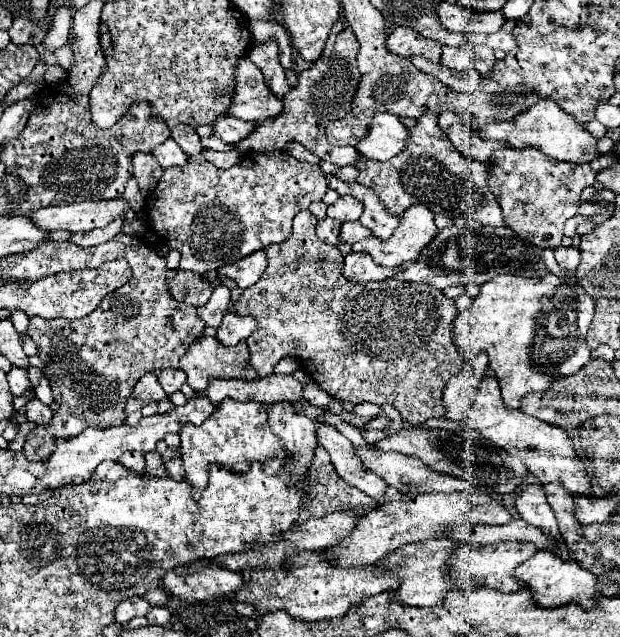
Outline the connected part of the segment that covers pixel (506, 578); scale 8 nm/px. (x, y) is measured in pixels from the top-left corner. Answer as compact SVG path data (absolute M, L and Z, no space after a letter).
M504 542L504 544L492 544L492 546L480 546L480 544L468 544L462 546L456 556L452 558L452 568L458 572L460 578L460 588L470 590L470 582L466 582L466 574L472 582L478 586L488 586L496 588L500 592L518 592L520 590L520 580L512 580L512 572L530 556L536 554L536 546L530 542Z

